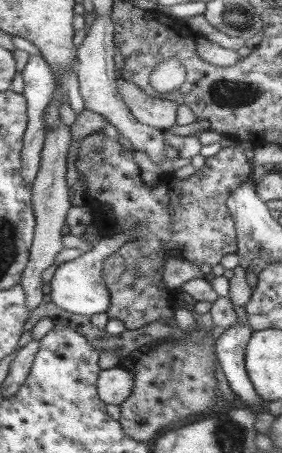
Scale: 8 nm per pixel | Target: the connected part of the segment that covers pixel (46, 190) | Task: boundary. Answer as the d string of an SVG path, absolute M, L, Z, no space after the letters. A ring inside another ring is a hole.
M58 123L52 131L47 132L40 170L32 185L37 227L32 247L32 257L22 277L22 286L28 298L28 309L31 311L37 310L37 307L42 305L43 299L45 299L45 293L43 293L43 271L47 271L55 263L57 255L66 247L63 228L67 225L65 219L67 219L70 207L69 183L67 183L69 140L70 126L63 123Z

